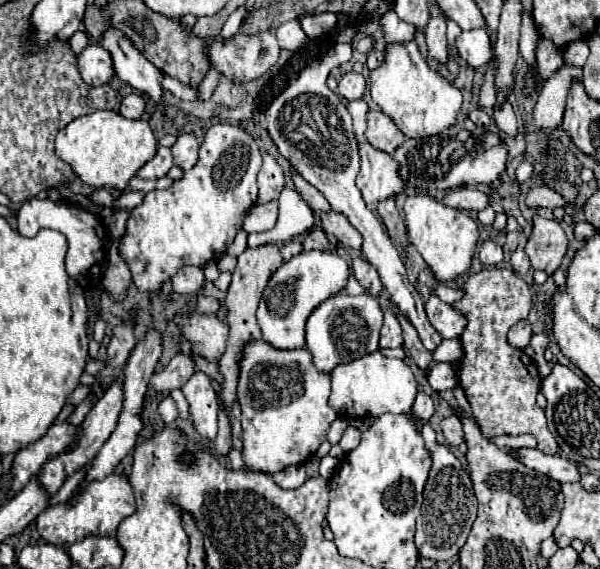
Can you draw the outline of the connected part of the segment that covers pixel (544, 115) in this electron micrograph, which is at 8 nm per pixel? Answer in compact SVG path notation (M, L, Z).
M563 66L545 82L533 110L533 124L537 128L557 128L561 124L569 82L575 78L581 78L581 68Z

